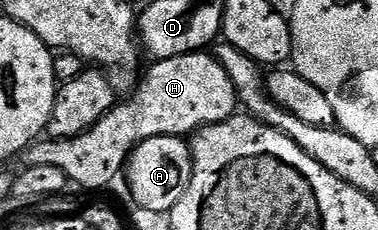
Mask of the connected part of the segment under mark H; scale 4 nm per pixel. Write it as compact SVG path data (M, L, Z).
M191 52L179 54L173 58L156 60L153 66L140 83L135 95L123 102L118 102L104 116L101 116L87 131L71 138L43 137L31 144L21 152L23 167L33 165L57 165L61 173L65 173L72 184L84 187L87 191L102 192L117 173L124 171L130 154L135 145L141 140L153 136L180 136L187 137L194 134L201 127L219 123L236 114L239 102L236 97L236 89L233 81L224 67L212 54L208 52Z

